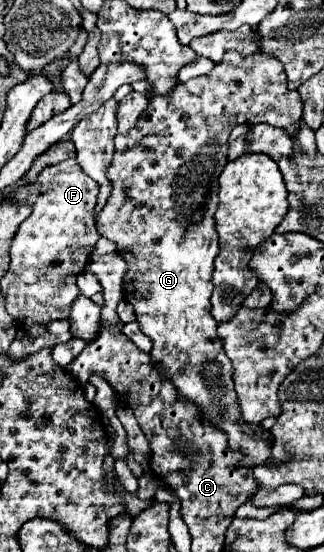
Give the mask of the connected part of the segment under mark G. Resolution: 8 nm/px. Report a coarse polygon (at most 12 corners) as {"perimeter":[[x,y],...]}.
{"perimeter":[[235,50],[115,136],[97,220],[153,360],[247,468],[209,298],[237,124],[293,132],[277,58]]}

